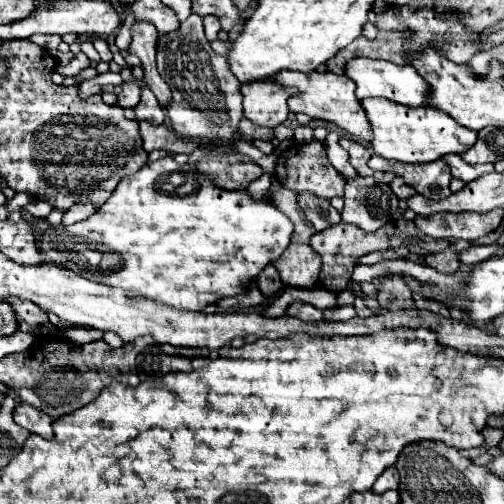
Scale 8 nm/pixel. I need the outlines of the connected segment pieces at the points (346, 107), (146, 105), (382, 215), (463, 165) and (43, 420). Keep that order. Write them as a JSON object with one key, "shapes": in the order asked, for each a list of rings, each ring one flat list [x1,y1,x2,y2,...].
{"shapes":[[[283,70,281,74,277,74,277,78,273,78,273,82,301,90,301,96,289,100,291,112,303,112,303,114,307,114,315,120,331,122,331,124,343,128,345,132,349,132,353,138,359,138,361,142,371,142,371,138,373,138,371,124,369,124,369,118,367,118,359,98,355,96,355,82,351,78,337,76,333,72,297,74,297,72,291,72,291,70]],[[147,86,141,88,141,102,133,110,135,110,135,120,137,122,147,120,153,126,159,126,159,124,165,122,165,110,159,106,155,94]],[[353,178,345,184,345,208,341,218,353,222,365,232,379,230,389,222,397,208,399,200,389,188,389,184,379,184,373,178]],[[451,154,451,156,445,158,445,160,451,164,451,176,457,178,457,180,463,180,463,182,471,182,473,178,495,170,493,164,467,164,467,162,465,162,461,156,457,156,457,154]],[[17,404,13,410,13,420,15,420,15,424,19,424,21,428,25,428,31,434,39,434,45,440,53,438,53,428,51,428,53,420,45,412,37,410,33,406]]]}

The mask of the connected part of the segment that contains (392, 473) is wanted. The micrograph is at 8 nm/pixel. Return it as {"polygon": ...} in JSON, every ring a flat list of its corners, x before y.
{"polygon":[[391,466,389,470,385,470,385,472,377,478,377,482,375,482,375,486,373,486,373,492,383,494,383,492,387,492,387,490,397,490,397,486,399,486,399,472,397,472,395,466]]}

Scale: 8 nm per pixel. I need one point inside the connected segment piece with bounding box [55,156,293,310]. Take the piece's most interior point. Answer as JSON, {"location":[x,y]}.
{"location":[188,251]}

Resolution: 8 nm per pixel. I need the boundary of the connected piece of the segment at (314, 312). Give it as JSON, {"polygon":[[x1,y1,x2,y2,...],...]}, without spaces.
{"polygon":[[295,302,293,306,289,306,287,310,289,316,295,316,303,322,319,322,323,320,323,310,315,308,315,306,309,306,309,304,303,304,303,302]]}

